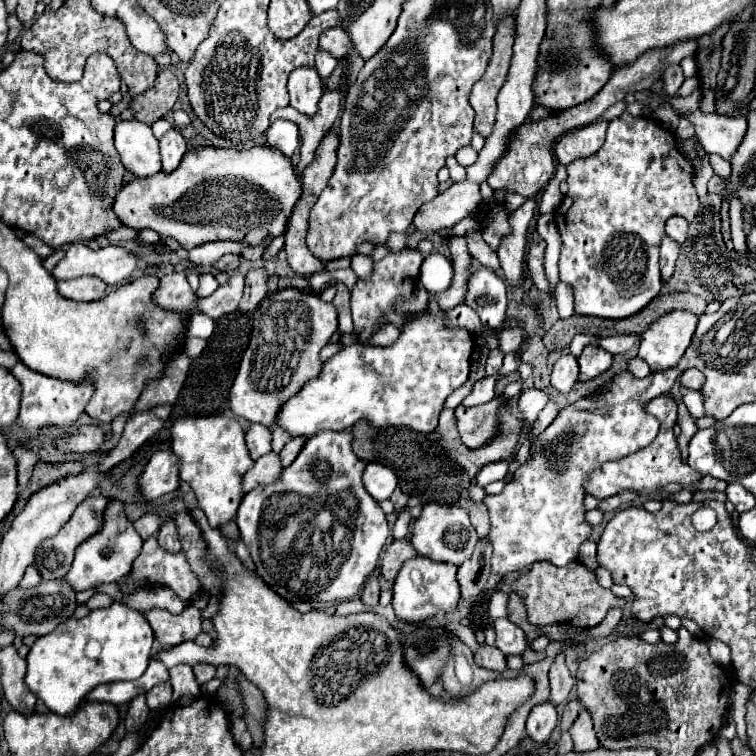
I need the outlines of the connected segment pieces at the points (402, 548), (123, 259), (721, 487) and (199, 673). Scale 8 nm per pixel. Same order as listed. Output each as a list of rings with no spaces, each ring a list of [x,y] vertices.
[[[401,538],[401,540],[393,540],[391,546],[383,552],[381,556],[381,574],[385,580],[395,580],[401,564],[409,558],[417,556],[417,552],[411,548],[411,542]]]
[[[73,244],[65,258],[55,266],[53,278],[69,280],[77,276],[97,276],[105,284],[121,284],[135,268],[137,258],[121,246],[93,250],[87,244]]]
[[[703,476],[703,480],[699,482],[701,490],[719,490],[719,492],[725,492],[727,486],[729,484],[725,484],[725,482],[721,482],[721,480],[713,478],[713,476]]]
[[[193,664],[193,672],[195,672],[195,678],[197,678],[197,682],[199,684],[203,684],[203,682],[209,682],[209,680],[213,680],[215,678],[215,666],[213,664]]]

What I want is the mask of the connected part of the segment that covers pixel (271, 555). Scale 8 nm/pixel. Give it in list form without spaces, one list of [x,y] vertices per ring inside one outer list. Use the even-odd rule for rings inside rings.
[[[349,430],[319,432],[317,436],[309,438],[301,454],[295,458],[295,462],[289,468],[285,468],[281,480],[269,486],[253,488],[251,492],[245,494],[239,506],[235,522],[241,530],[241,540],[251,552],[257,574],[289,602],[297,602],[297,600],[341,602],[341,600],[355,598],[361,592],[365,580],[373,574],[379,554],[389,536],[389,524],[387,524],[385,512],[363,488],[361,474],[363,474],[365,462],[357,460],[357,456],[353,454],[351,440],[353,440],[353,434]],[[309,496],[321,498],[321,512],[315,512],[315,498],[309,498]],[[289,554],[293,560],[297,560],[297,566],[305,566],[305,572],[289,572]]]

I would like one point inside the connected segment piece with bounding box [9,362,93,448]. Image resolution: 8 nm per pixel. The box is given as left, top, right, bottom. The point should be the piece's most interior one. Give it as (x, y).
(45, 402)

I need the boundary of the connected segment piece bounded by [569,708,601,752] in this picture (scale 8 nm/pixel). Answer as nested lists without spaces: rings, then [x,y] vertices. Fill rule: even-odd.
[[[581,708],[579,718],[575,720],[575,724],[571,726],[571,736],[575,742],[575,752],[587,752],[587,750],[595,750],[599,744],[597,734],[593,730],[593,720],[587,712],[587,708]]]

